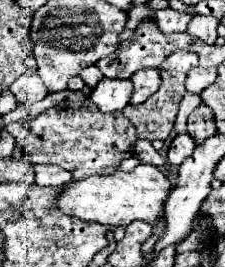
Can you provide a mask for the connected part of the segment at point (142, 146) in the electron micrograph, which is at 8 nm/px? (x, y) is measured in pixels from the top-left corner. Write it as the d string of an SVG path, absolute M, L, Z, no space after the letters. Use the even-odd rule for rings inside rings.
M138 139L135 144L134 154L142 163L154 166L165 166L168 172L171 170L167 166L166 160L153 148L150 141Z

